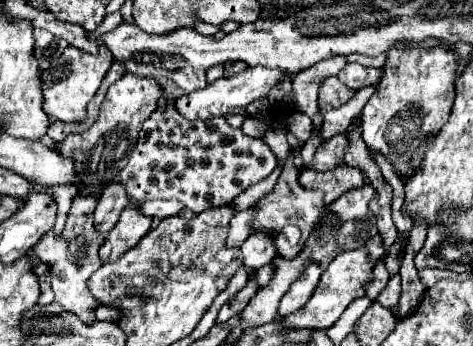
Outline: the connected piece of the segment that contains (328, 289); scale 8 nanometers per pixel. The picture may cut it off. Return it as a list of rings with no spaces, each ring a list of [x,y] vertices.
[[[356,249],[354,253],[338,253],[338,257],[334,257],[332,263],[322,273],[322,279],[320,279],[314,295],[310,297],[310,301],[302,309],[298,309],[294,315],[284,317],[282,319],[284,325],[292,325],[296,329],[328,329],[328,327],[332,327],[354,299],[366,295],[364,287],[374,279],[374,275],[372,275],[374,265],[376,263],[368,259],[366,249]]]

